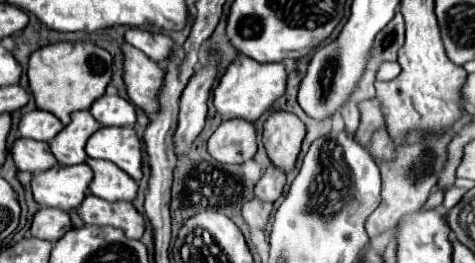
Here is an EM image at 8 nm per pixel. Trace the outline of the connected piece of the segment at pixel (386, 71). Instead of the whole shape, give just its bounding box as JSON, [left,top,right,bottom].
[376,63,400,81]

